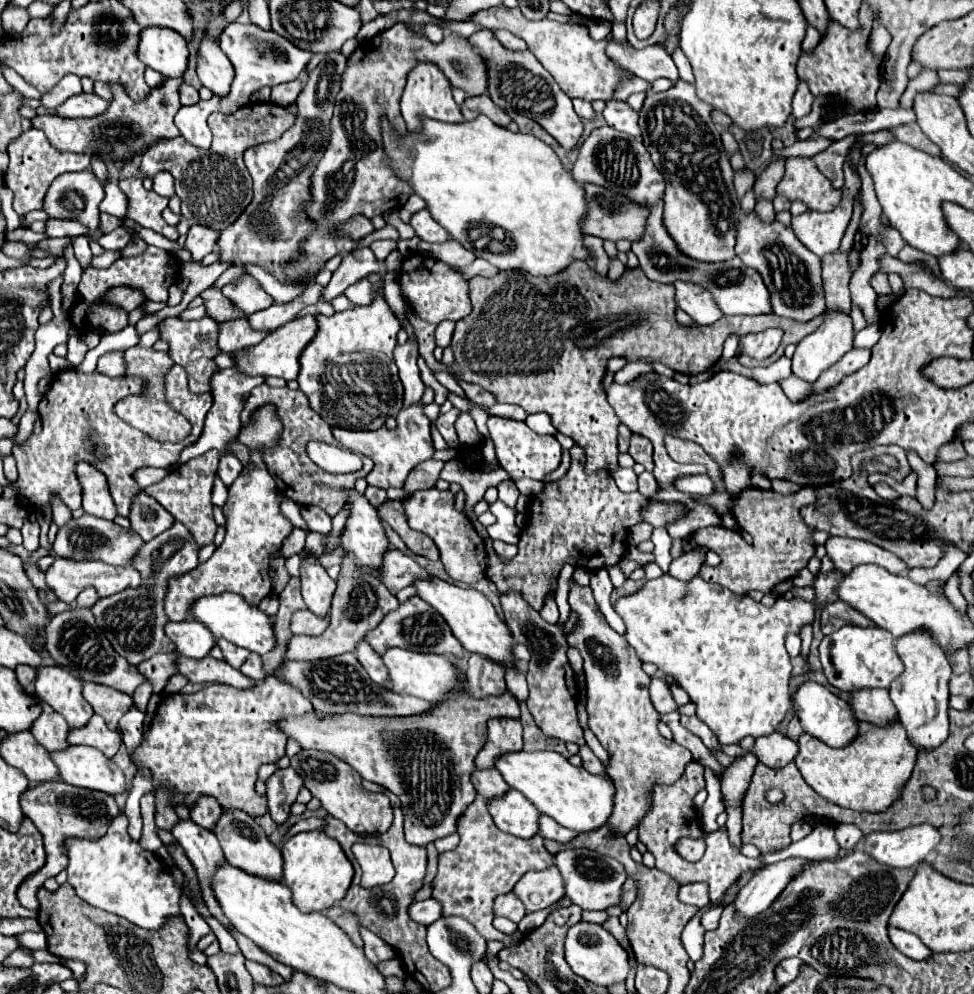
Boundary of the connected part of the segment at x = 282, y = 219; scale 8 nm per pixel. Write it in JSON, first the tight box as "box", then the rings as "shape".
{"box":[220,52,348,282],"shape":[[[340,52],[326,54],[326,58],[308,72],[306,86],[296,100],[296,124],[286,132],[286,136],[244,152],[244,164],[254,178],[254,200],[242,216],[220,234],[220,260],[230,260],[234,264],[258,264],[280,282],[286,280],[284,266],[298,256],[298,244],[312,228],[302,206],[310,200],[310,176],[330,138],[330,118],[346,62],[348,58]]]}

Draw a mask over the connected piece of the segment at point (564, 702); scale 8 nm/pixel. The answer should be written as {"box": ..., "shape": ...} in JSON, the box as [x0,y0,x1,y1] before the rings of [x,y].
{"box":[500,592,586,746],"shape":[[[520,592],[502,594],[500,604],[502,604],[504,620],[512,636],[518,642],[526,644],[528,650],[532,652],[526,678],[528,678],[528,688],[530,688],[528,710],[534,716],[534,722],[546,736],[552,736],[564,742],[576,742],[578,746],[584,746],[586,742],[584,742],[582,728],[576,718],[576,678],[566,658],[568,644],[566,644],[566,638],[562,638],[562,630],[554,624],[544,622],[538,612],[530,612],[530,604],[522,598]]]}

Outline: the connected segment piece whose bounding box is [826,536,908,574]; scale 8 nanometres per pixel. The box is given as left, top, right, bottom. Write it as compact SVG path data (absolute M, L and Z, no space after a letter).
M832 536L826 542L828 556L832 558L834 566L842 572L850 572L850 568L856 568L858 564L878 564L884 566L888 572L900 574L908 566L898 560L892 552L886 552L884 548L878 548L866 540L854 540L854 538L838 538Z

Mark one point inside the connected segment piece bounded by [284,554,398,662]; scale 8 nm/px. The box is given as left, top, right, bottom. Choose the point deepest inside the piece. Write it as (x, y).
(361, 601)

